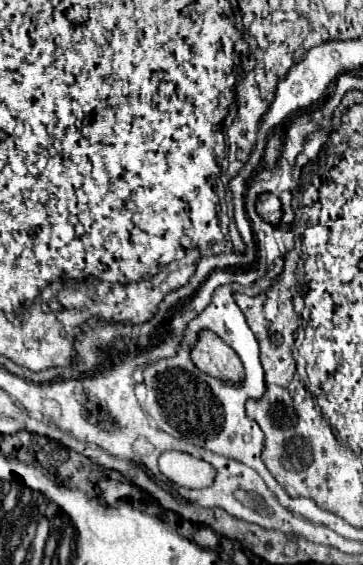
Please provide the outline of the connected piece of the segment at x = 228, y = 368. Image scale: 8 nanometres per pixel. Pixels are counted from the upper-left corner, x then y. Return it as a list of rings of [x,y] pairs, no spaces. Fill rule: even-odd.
[[[201,330],[197,336],[195,346],[189,352],[193,364],[207,372],[209,376],[215,376],[219,380],[227,380],[229,384],[243,380],[243,364],[235,350],[227,346],[215,332]]]

